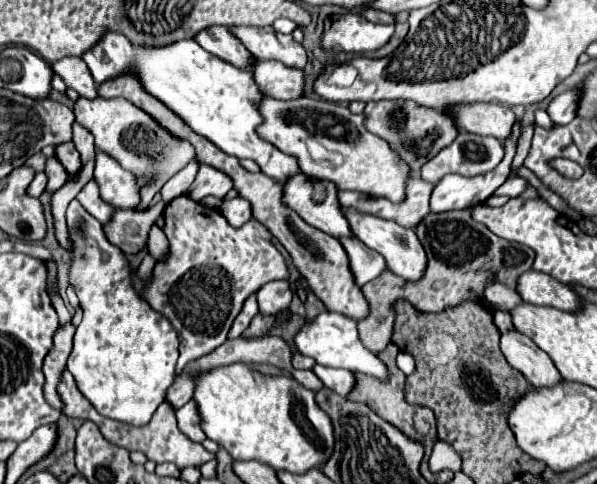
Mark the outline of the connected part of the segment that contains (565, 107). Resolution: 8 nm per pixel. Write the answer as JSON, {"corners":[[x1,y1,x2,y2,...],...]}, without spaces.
{"corners":[[577,87,567,89,565,93,557,95,549,107,547,113,553,119,555,125,567,125,575,119,575,107,577,107]]}

